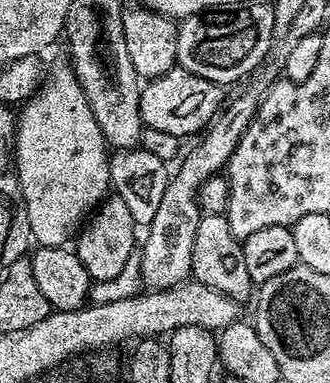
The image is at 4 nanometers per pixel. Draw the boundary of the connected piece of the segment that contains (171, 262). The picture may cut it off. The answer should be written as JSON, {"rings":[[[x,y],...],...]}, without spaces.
{"rings":[[[268,63],[262,69],[263,76],[256,75],[250,81],[252,84],[232,104],[230,101],[226,105],[222,115],[202,135],[203,141],[184,158],[183,165],[176,172],[174,169],[173,175],[168,179],[165,194],[161,194],[161,202],[150,213],[151,233],[148,234],[144,244],[142,241],[143,256],[138,257],[142,283],[148,289],[176,288],[178,284],[184,283],[191,276],[193,234],[197,234],[197,222],[201,215],[199,193],[212,176],[226,169],[233,150],[237,150],[237,142],[241,142],[245,130],[253,122],[268,88],[280,79],[280,65],[270,64]]]}

